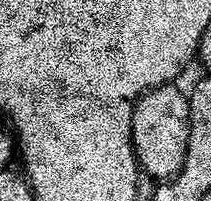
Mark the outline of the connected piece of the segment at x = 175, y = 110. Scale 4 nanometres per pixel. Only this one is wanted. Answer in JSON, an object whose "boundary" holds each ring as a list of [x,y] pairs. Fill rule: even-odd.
{"boundary":[[[170,83],[160,85],[154,89],[148,89],[133,105],[133,118],[131,119],[131,131],[133,132],[133,151],[137,155],[138,166],[145,169],[154,177],[154,182],[168,182],[183,167],[183,161],[187,155],[187,139],[189,138],[189,99],[183,92],[180,84]]]}

